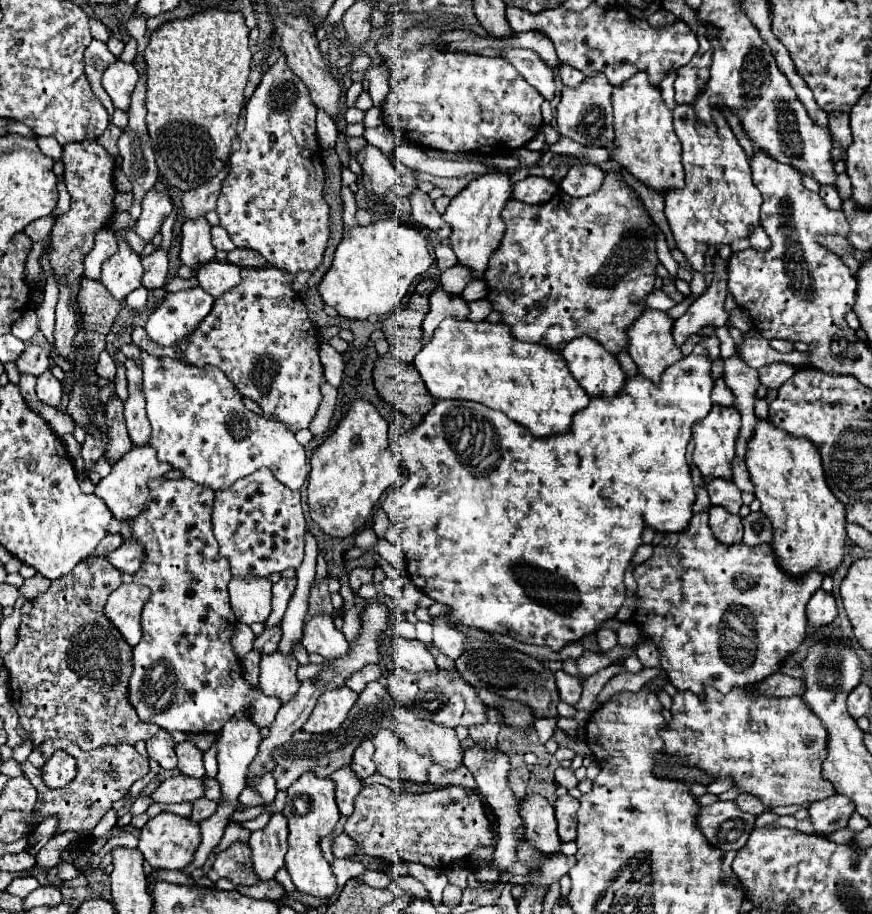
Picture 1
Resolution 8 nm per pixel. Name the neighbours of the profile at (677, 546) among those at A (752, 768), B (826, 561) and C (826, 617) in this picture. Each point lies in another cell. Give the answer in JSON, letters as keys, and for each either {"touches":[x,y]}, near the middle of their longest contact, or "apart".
{"A":{"touches":[714,687]},"B":{"touches":[786,570]},"C":{"touches":[805,610]}}

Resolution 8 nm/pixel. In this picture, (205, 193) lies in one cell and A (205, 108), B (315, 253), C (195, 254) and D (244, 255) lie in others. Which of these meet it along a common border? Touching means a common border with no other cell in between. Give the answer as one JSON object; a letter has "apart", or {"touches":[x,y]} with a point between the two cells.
{"A":{"touches":[207,181]},"B":{"touches":[220,188]},"C":{"touches":[194,218]},"D":"apart"}

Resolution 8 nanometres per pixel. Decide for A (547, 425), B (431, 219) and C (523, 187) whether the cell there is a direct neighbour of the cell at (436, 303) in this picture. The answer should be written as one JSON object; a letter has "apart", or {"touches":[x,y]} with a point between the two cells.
{"A":{"touches":[442,320]},"B":"apart","C":"apart"}

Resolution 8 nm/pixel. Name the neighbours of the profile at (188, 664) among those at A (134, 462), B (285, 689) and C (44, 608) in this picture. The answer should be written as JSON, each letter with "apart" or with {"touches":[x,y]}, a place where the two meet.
{"A":{"touches":[147,497]},"B":{"touches":[269,695]},"C":{"touches":[129,699]}}

